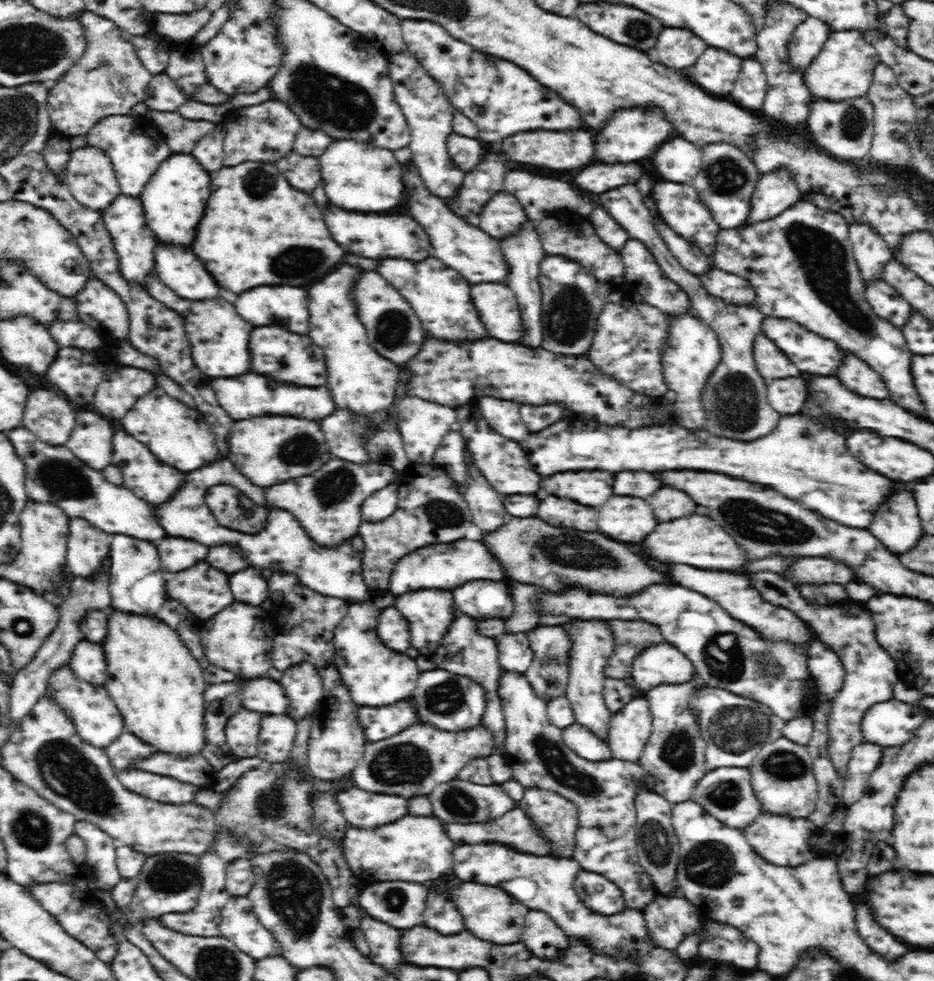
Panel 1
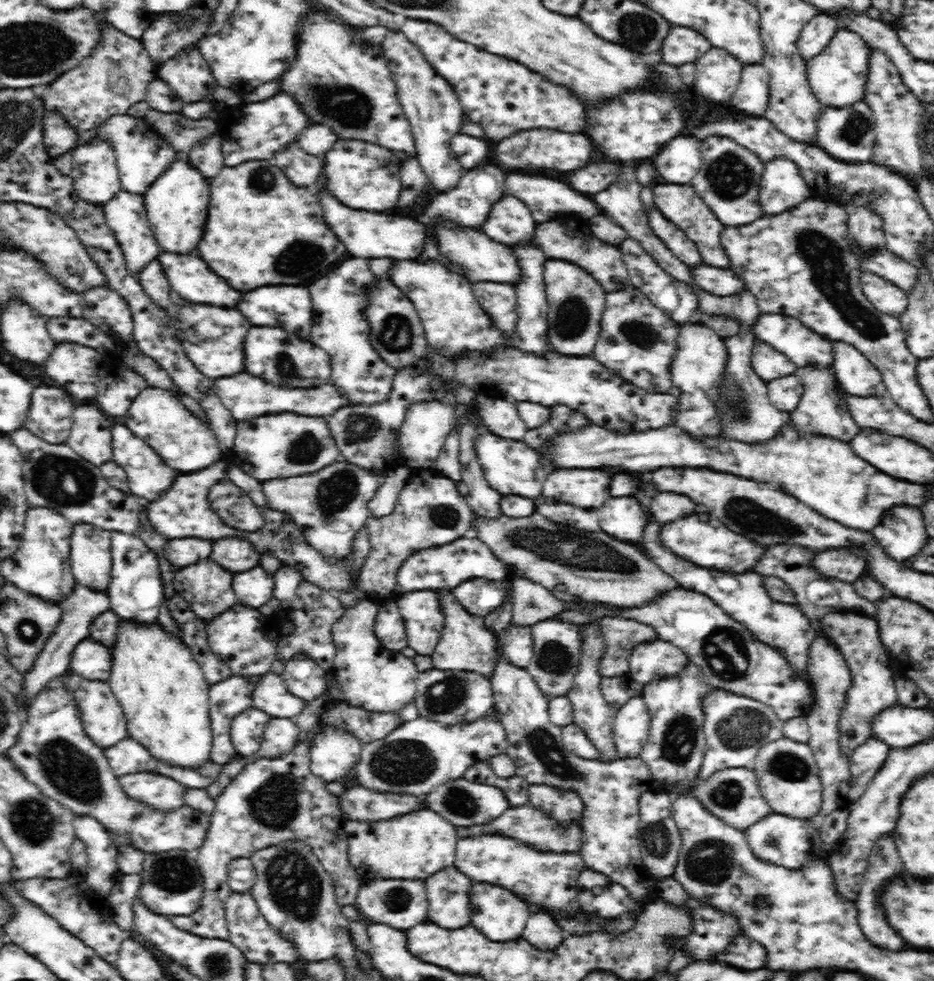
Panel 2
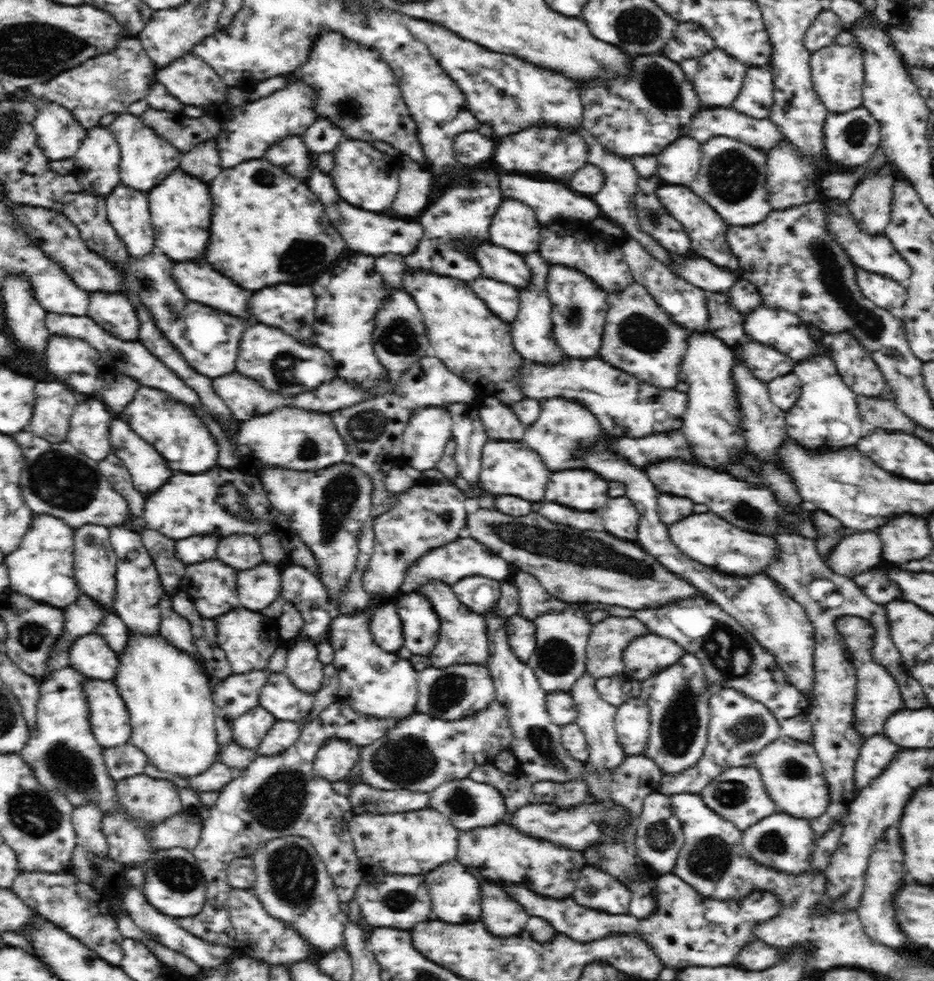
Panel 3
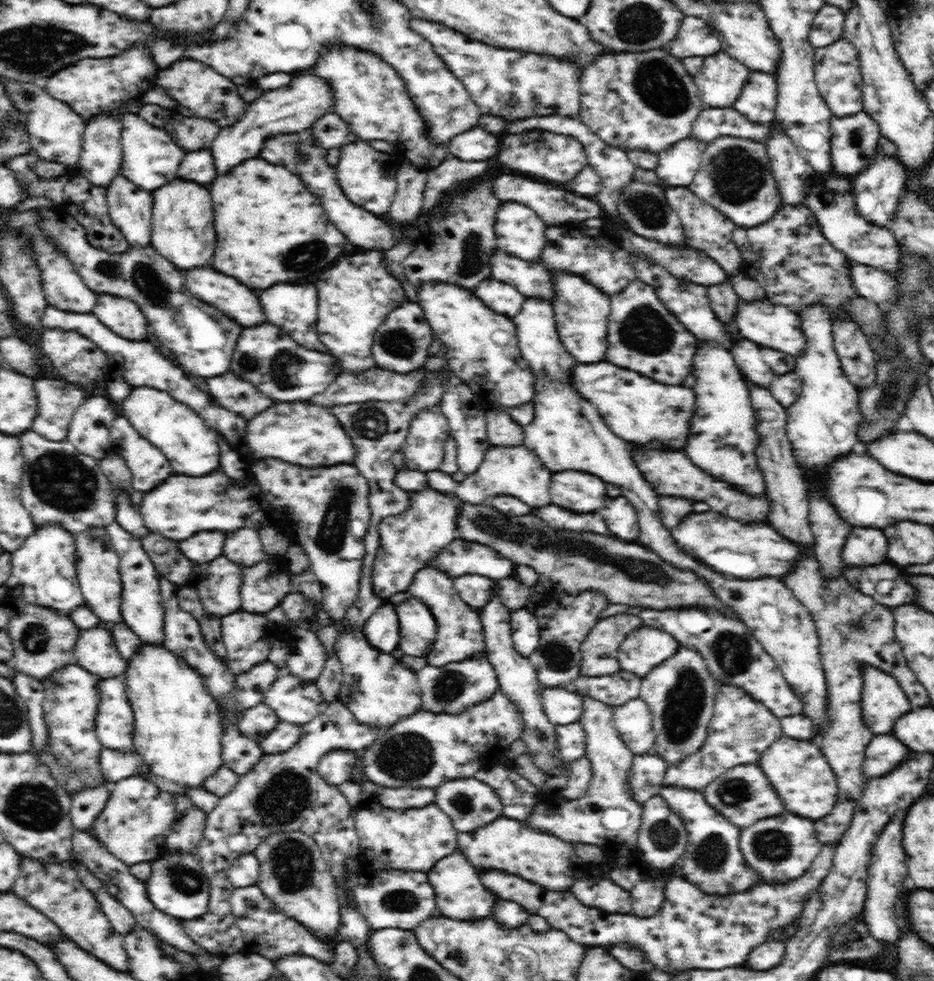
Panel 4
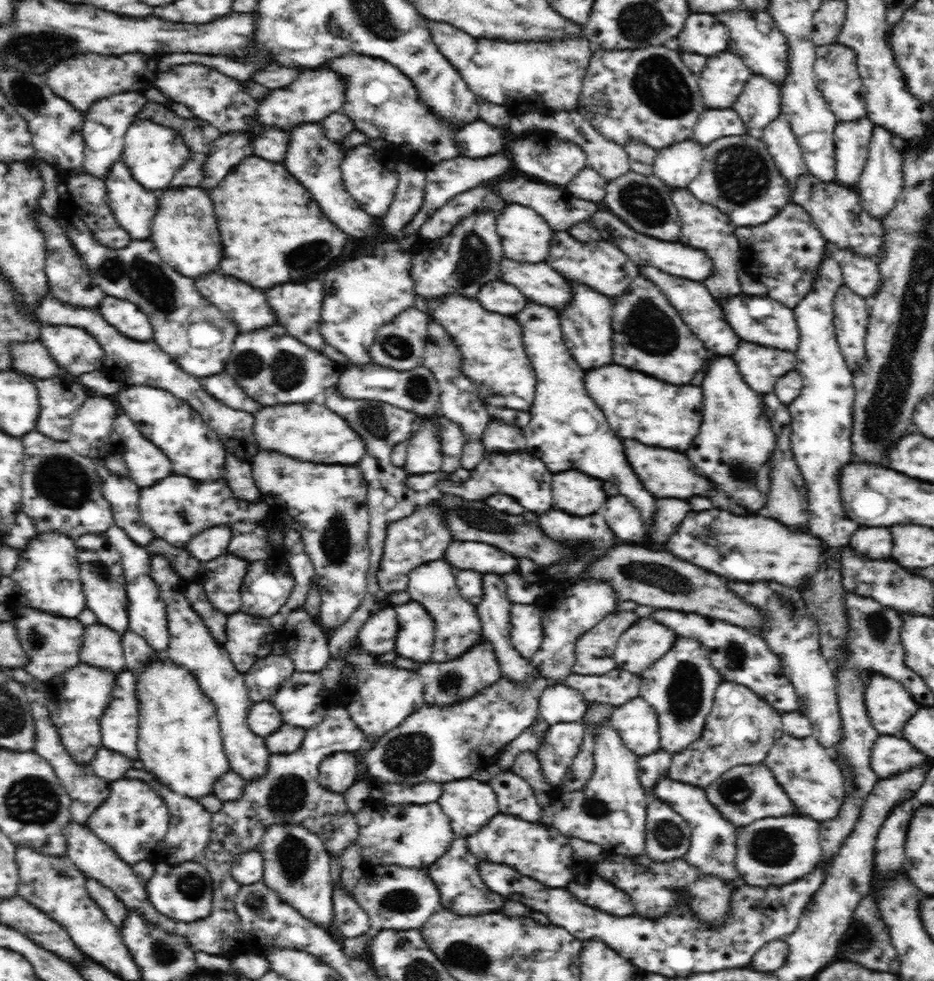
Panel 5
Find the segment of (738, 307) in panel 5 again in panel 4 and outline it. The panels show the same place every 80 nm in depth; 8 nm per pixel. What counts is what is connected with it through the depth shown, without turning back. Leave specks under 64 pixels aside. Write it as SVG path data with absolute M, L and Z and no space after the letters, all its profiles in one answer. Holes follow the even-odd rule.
M766 298L751 303L739 303L734 322L744 339L785 352L790 356L798 357L804 353L802 346L805 347L807 344L804 336L802 336L803 330L799 313L786 306L774 305L768 302Z

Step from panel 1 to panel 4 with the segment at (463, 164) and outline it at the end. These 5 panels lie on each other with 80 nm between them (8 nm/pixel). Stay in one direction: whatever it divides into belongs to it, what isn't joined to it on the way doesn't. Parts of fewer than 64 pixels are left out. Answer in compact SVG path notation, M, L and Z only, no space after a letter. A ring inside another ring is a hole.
M476 126L468 132L458 134L449 148L450 157L463 162L484 162L496 158L501 140L494 134L484 132L483 127Z

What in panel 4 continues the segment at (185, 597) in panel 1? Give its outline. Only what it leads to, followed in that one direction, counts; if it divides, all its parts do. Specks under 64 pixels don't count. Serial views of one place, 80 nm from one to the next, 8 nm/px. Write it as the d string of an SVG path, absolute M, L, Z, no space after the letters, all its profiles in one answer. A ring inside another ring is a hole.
M224 555L192 568L184 586L198 593L204 611L222 617L241 611L242 567Z

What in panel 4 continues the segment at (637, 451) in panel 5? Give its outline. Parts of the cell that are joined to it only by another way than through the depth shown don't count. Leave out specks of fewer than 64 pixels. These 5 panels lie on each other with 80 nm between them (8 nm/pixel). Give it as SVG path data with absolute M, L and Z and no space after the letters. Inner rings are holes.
M634 452L632 454L634 462L646 476L646 480L654 486L654 490L662 496L678 496L678 498L688 498L694 502L706 502L715 513L726 515L729 519L739 519L743 523L766 523L769 515L770 505L767 495L747 496L747 493L734 490L734 486L726 486L726 482L710 478L710 474L698 470L690 462L690 458L682 452Z

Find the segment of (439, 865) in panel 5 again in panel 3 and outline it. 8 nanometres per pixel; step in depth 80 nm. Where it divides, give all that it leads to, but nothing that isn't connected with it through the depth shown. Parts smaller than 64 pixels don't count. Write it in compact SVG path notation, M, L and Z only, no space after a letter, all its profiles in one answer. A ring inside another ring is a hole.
M451 860L442 863L425 876L430 892L432 918L446 923L473 923L478 921L481 910L482 881L476 880L474 874L466 872L466 868L458 862Z

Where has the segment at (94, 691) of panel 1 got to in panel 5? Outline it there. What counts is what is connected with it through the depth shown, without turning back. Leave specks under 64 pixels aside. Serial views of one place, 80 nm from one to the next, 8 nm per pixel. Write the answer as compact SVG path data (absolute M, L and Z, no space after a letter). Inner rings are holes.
M132 671L118 674L113 683L113 698L100 720L100 734L106 749L138 759L138 699L134 695L136 680Z

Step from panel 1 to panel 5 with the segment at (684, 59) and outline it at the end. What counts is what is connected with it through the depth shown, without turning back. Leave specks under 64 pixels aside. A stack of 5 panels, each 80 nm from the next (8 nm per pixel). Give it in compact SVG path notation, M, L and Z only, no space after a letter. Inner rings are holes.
M691 13L673 41L678 53L702 54L711 57L726 51L729 34L726 26L711 13Z

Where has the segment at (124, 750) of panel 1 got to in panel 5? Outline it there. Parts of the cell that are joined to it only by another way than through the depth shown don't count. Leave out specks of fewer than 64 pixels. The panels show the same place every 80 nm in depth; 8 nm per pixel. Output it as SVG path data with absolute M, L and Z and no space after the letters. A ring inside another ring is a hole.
M103 747L96 751L90 765L97 777L112 782L124 778L133 763L132 758Z

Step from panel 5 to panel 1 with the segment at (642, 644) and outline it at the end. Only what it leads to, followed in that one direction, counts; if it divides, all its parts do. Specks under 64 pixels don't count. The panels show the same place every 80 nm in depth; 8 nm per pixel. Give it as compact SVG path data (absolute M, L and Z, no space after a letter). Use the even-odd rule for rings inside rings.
M669 643L643 648L634 657L631 674L643 692L661 684L686 683L696 676L693 662Z

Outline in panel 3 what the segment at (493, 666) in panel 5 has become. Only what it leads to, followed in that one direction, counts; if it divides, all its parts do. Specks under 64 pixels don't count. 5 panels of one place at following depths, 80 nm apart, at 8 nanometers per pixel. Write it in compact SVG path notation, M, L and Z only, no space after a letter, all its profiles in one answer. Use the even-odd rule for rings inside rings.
M485 666L429 667L419 672L417 680L416 712L446 719L446 721L475 715L496 699L493 676L490 675L489 668Z

